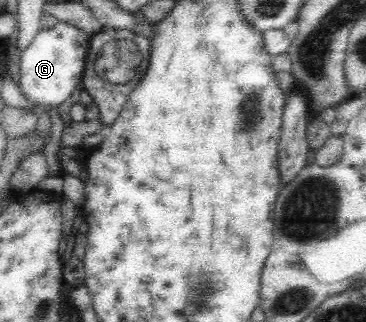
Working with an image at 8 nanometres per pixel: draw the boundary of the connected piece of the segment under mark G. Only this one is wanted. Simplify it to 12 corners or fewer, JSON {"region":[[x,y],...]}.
{"region":[[58,21],[20,54],[30,102],[58,107],[80,84],[91,35]]}

